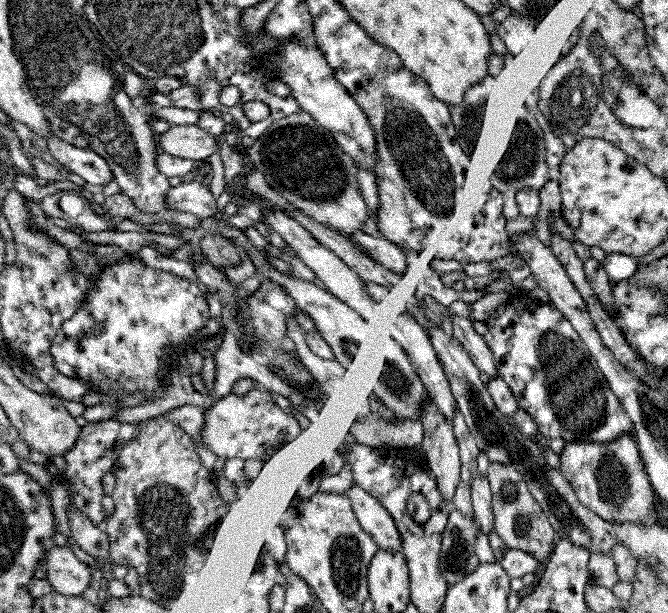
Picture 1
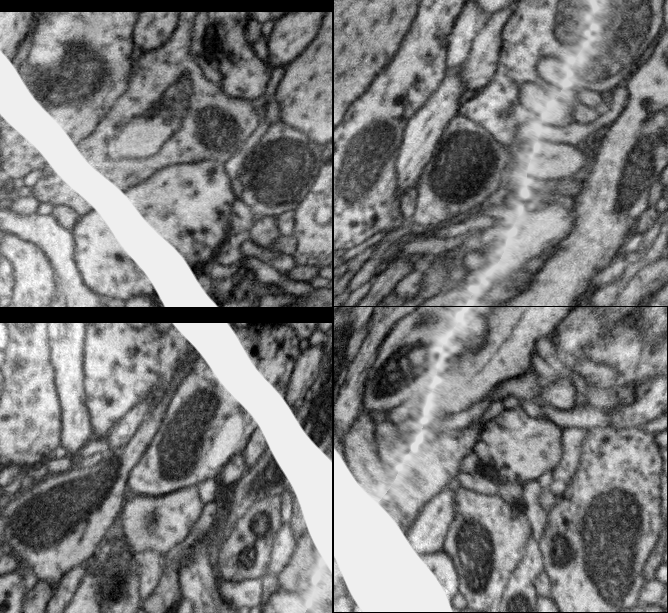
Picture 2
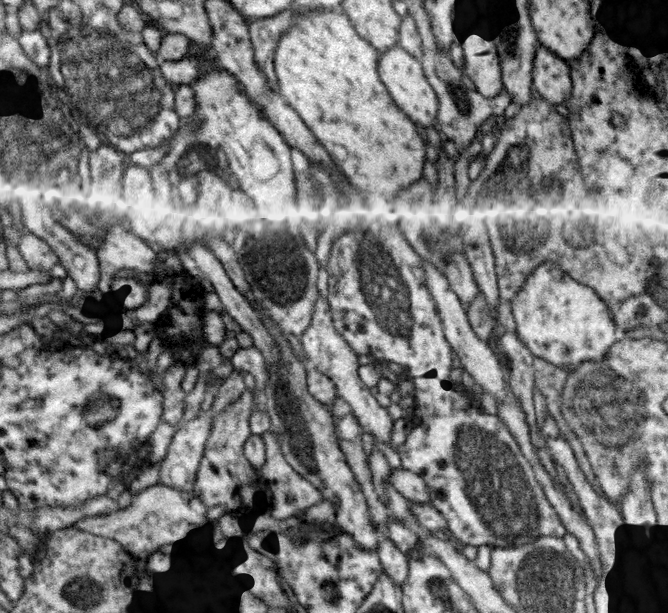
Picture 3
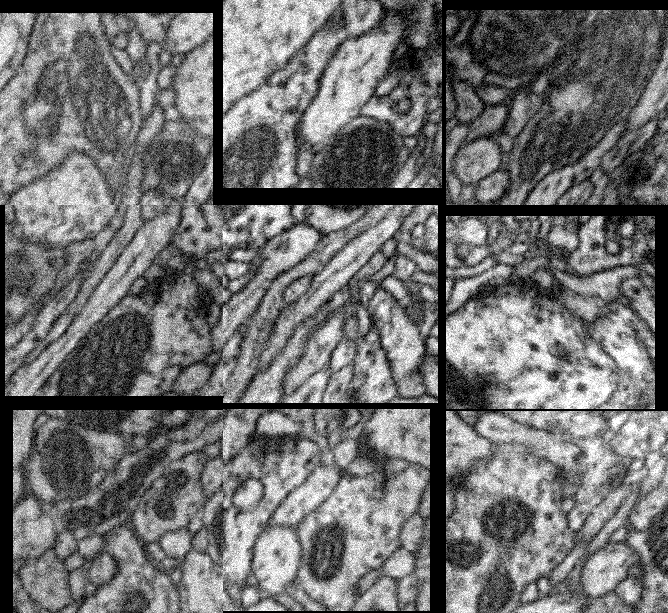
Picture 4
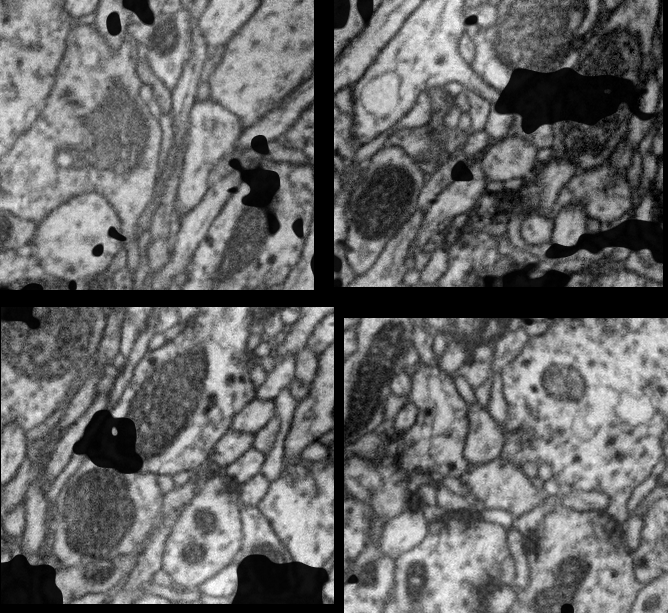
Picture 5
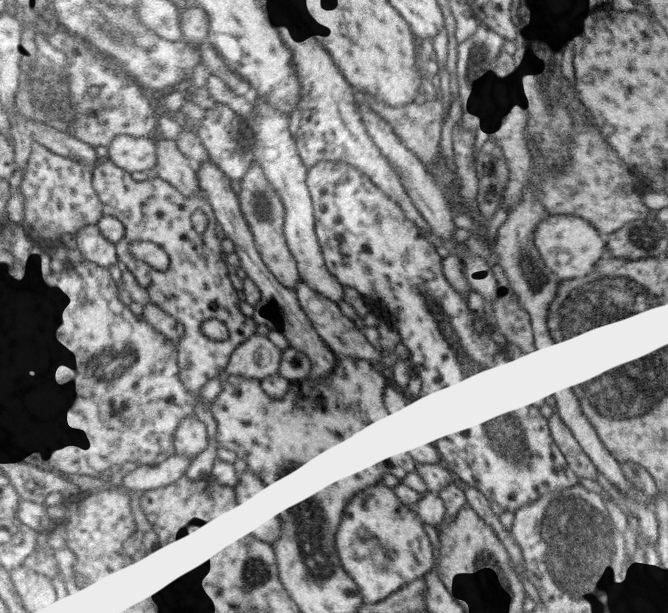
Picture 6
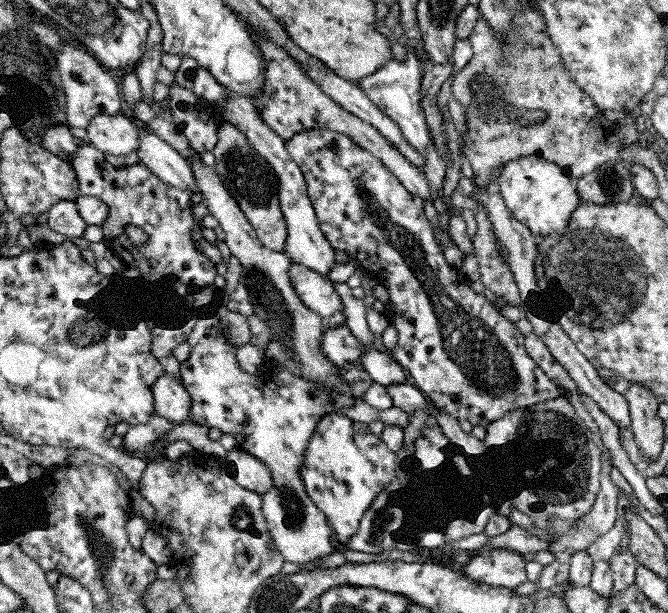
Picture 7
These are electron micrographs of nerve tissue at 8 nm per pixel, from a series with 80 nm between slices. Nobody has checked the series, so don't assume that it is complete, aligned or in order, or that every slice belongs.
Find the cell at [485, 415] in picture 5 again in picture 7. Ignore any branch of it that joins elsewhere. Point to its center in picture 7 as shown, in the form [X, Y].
[170, 399]

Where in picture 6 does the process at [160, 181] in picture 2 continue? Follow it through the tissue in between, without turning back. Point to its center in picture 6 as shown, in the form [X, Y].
[571, 247]

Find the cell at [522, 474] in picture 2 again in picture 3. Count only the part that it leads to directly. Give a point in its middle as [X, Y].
[157, 516]

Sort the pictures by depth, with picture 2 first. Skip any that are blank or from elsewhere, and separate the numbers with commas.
2, 1, 4, 3, 5, 7, 6

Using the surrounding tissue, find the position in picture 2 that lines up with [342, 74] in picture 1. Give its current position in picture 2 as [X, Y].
[423, 85]

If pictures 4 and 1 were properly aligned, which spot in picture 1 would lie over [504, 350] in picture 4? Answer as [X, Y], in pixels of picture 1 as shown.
[148, 325]

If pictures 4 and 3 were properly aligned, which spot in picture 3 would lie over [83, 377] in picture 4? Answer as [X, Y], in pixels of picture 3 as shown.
[520, 509]

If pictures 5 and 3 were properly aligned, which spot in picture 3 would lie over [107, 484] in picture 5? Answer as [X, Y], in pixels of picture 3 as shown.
[540, 557]

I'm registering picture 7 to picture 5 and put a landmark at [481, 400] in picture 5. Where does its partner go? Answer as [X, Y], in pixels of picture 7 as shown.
[172, 345]

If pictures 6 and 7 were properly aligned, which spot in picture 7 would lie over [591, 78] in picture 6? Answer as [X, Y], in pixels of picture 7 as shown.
[557, 18]

